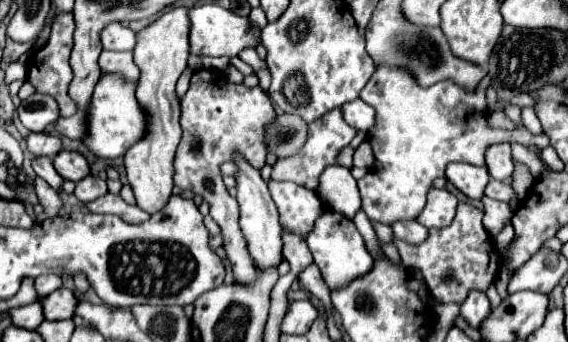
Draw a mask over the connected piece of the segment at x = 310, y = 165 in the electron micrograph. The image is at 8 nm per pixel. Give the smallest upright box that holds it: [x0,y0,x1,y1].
[271,109,357,189]

